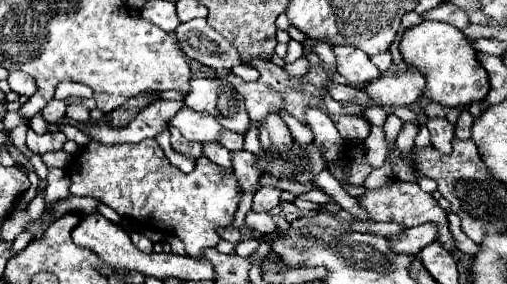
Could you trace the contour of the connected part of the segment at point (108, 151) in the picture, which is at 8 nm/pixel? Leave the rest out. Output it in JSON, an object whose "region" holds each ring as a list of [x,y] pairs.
{"region":[[[142,140],[138,144],[114,144],[104,146],[98,142],[88,142],[82,152],[76,154],[74,168],[70,170],[72,186],[70,192],[76,196],[92,196],[104,204],[108,204],[114,212],[118,212],[124,218],[134,218],[142,222],[150,222],[152,226],[160,228],[162,232],[176,234],[188,256],[198,258],[206,246],[216,246],[220,236],[216,234],[218,226],[230,226],[234,222],[234,214],[240,204],[242,188],[234,176],[232,168],[222,168],[206,156],[196,160],[196,168],[190,174],[184,174],[176,166],[172,166],[164,154],[164,150],[158,146],[156,140]]]}

